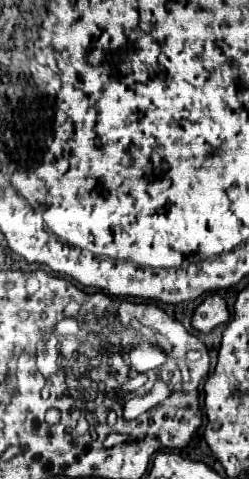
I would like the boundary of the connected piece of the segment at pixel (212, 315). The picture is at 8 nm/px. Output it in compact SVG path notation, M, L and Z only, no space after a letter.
M209 295L193 313L191 317L191 325L193 329L201 331L201 333L209 333L213 331L217 325L225 323L229 319L229 311L227 311L227 303L225 299L221 299L219 295Z

